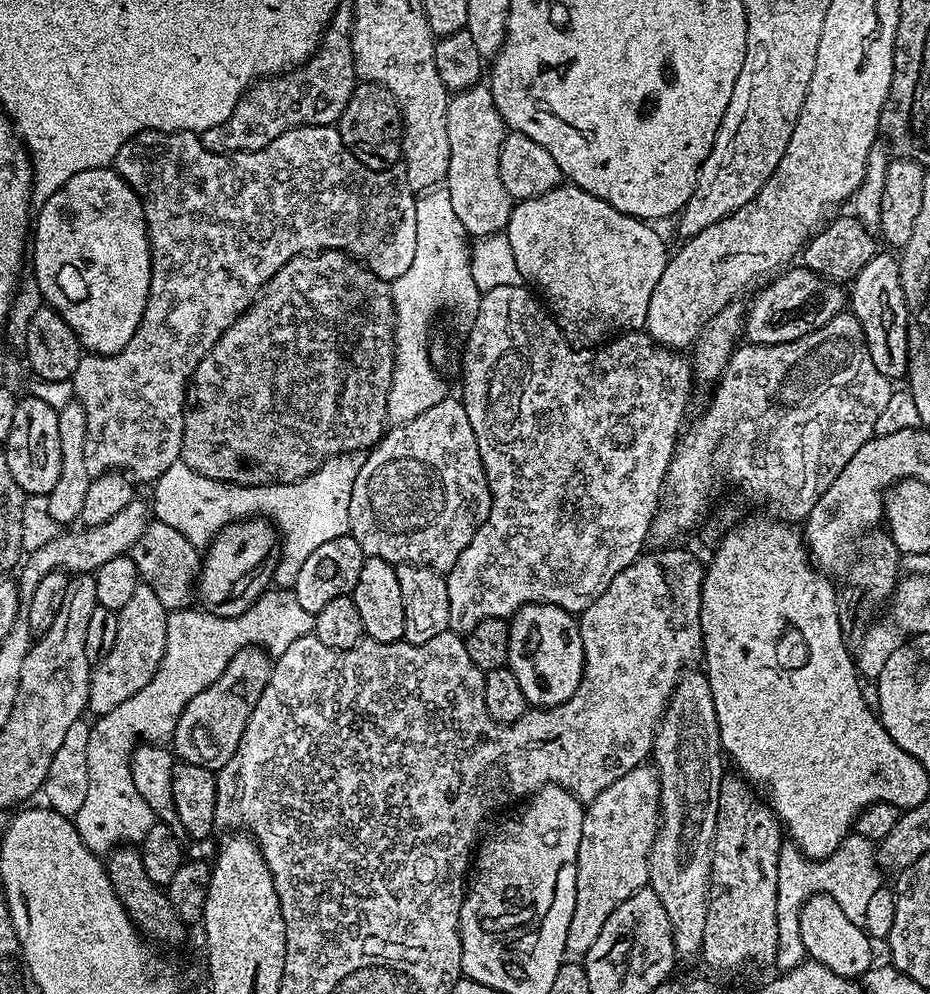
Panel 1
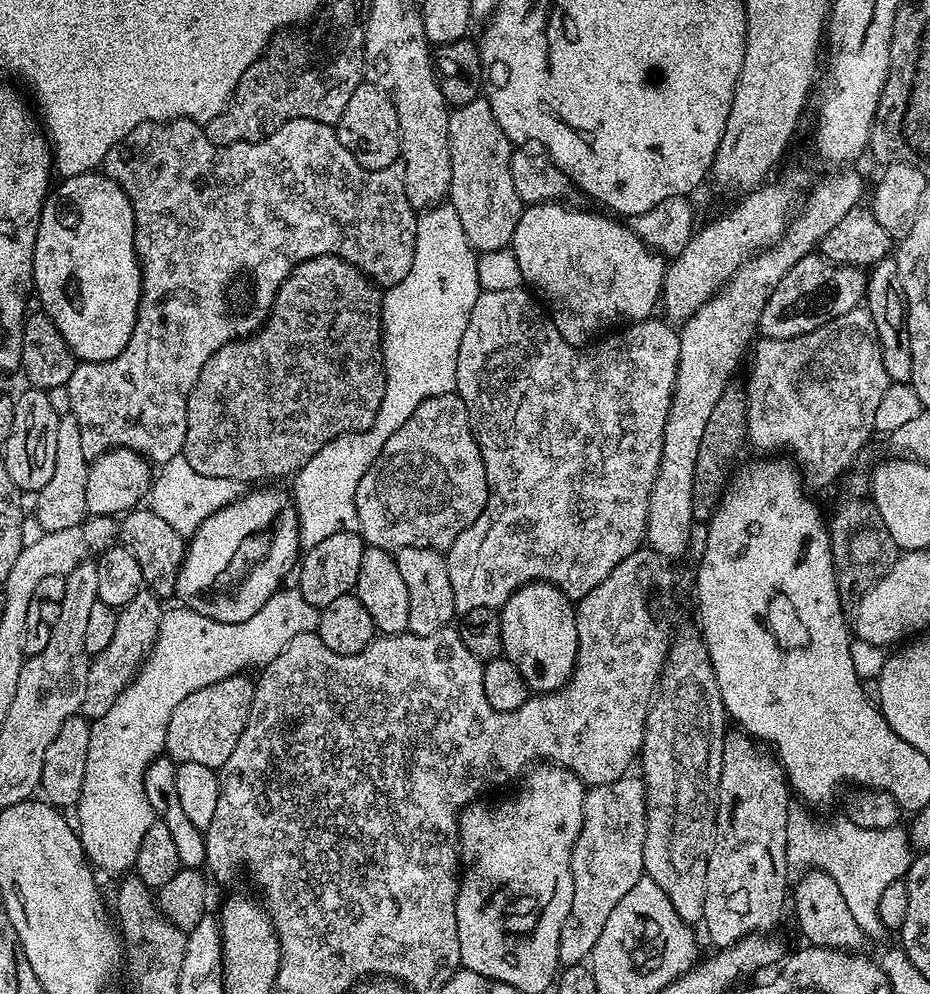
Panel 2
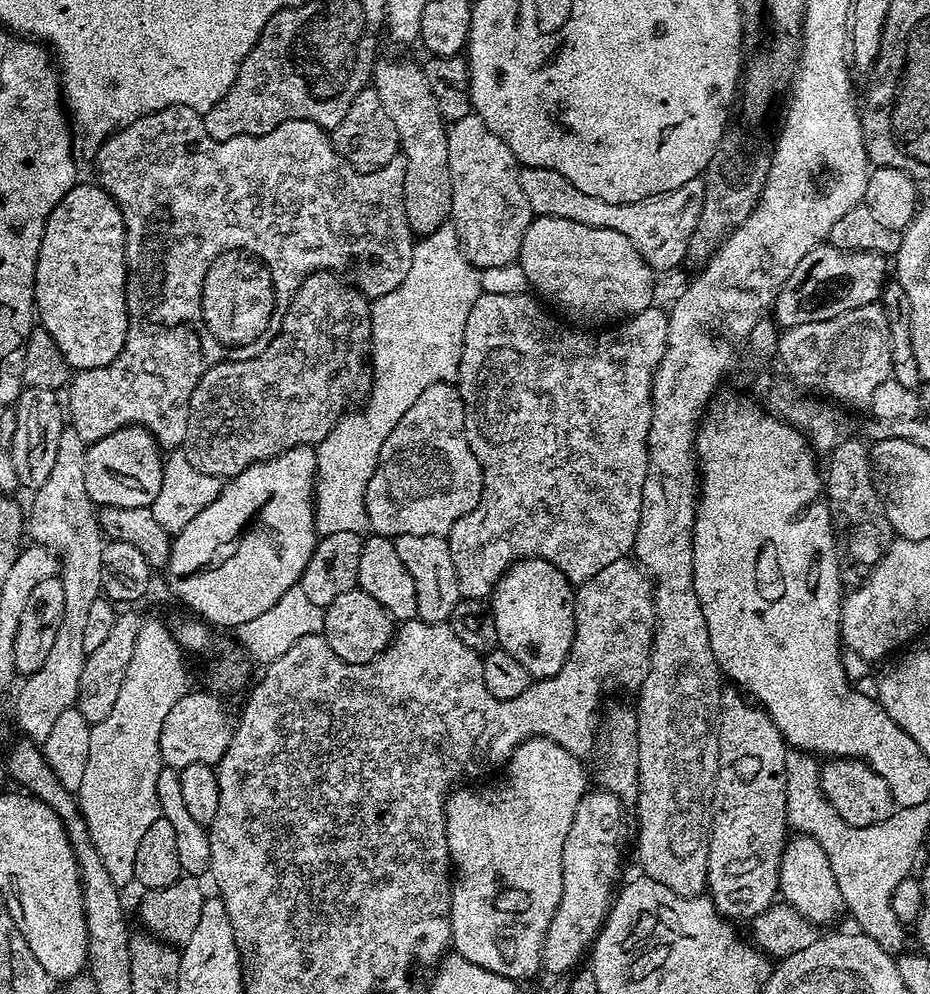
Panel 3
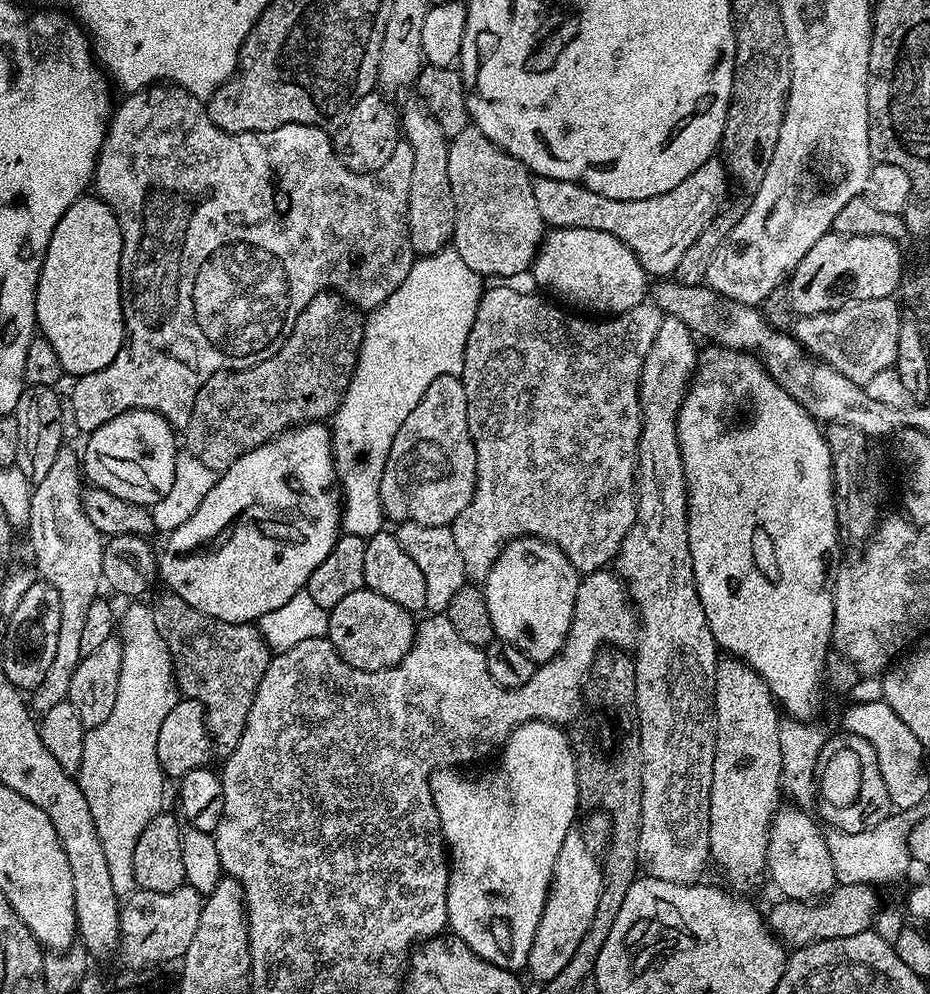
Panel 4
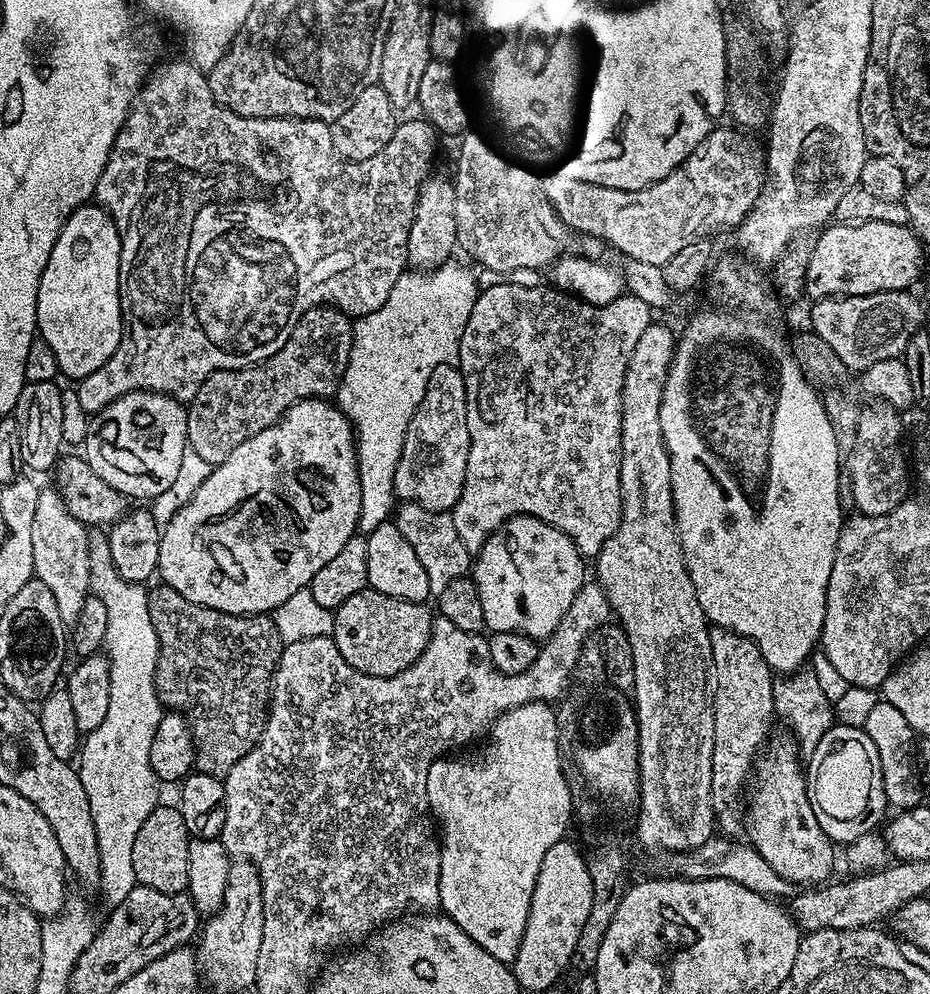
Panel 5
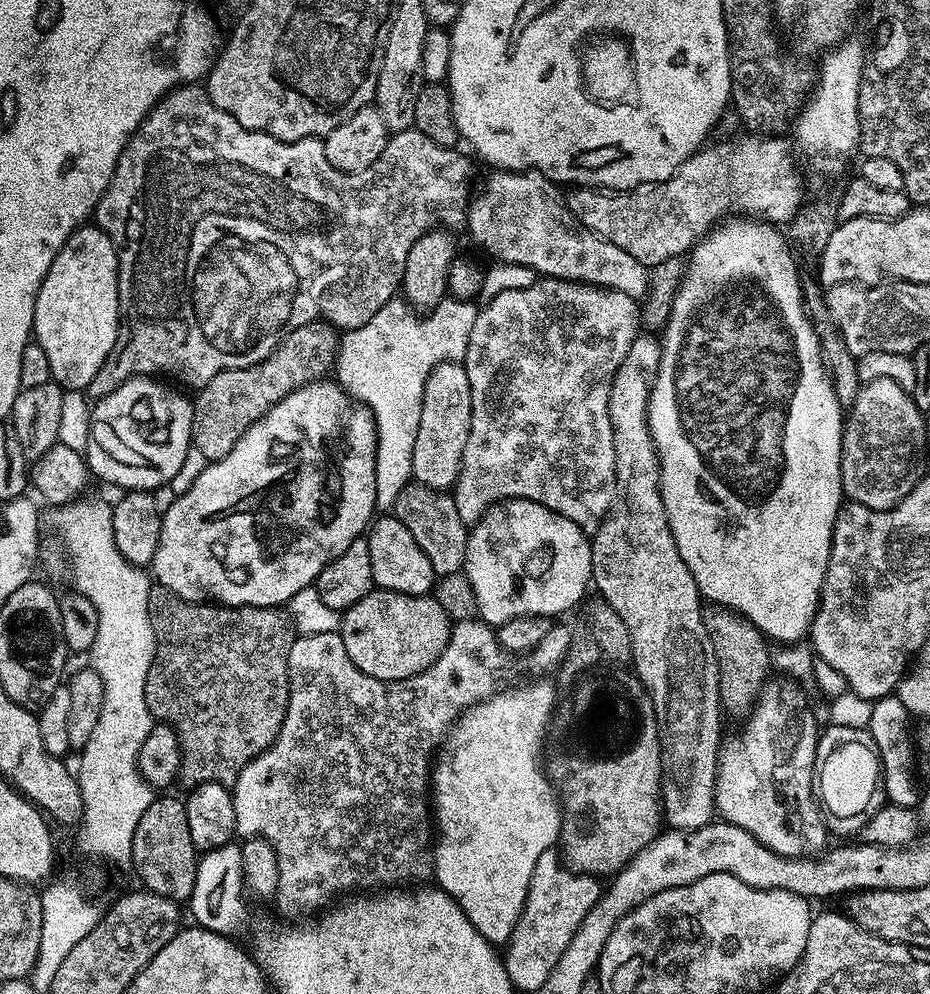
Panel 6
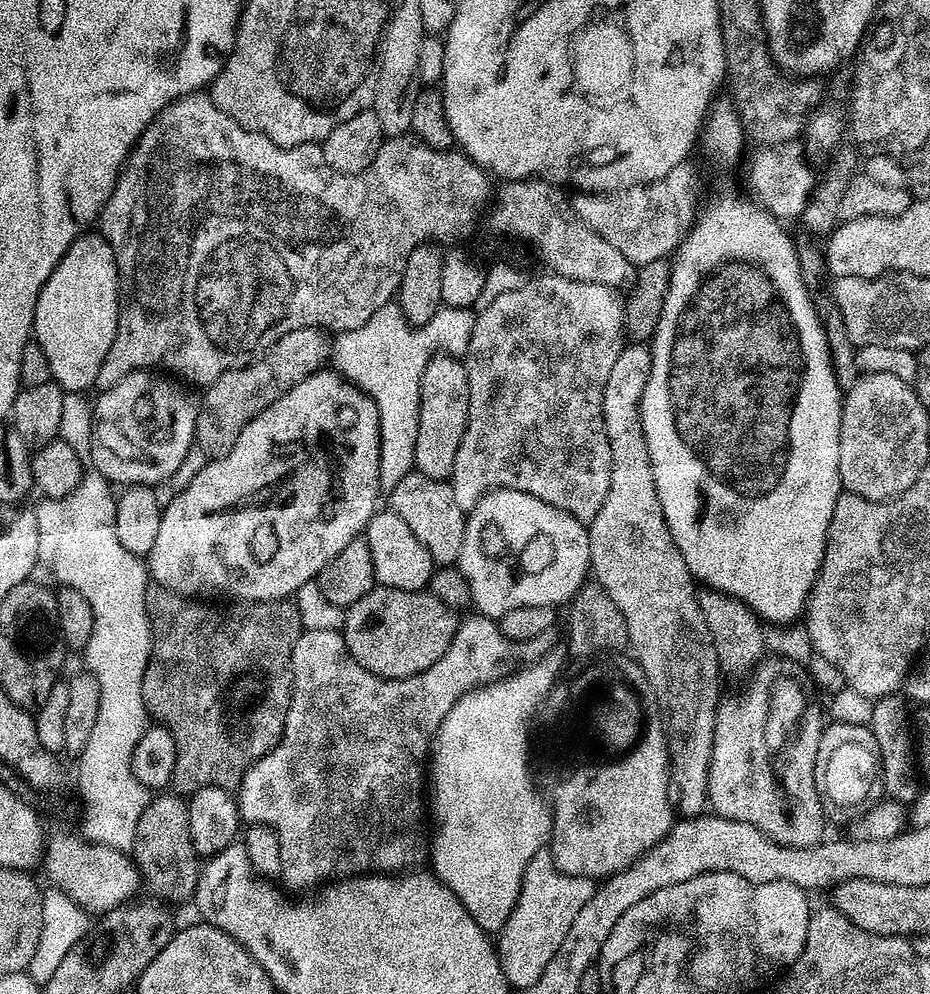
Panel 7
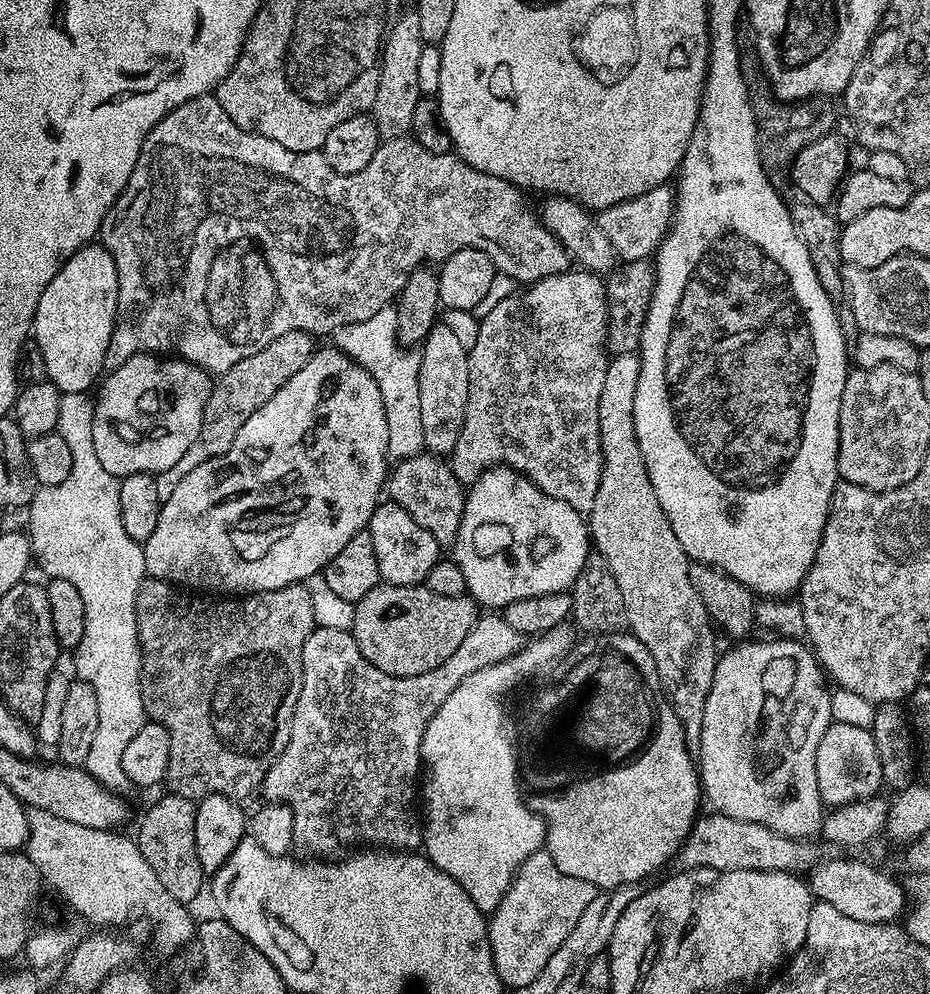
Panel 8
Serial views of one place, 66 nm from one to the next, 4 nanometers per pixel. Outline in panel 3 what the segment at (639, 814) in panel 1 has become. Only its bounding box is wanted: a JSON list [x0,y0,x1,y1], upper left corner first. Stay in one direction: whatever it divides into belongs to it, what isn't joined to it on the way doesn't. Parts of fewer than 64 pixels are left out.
[542,791,622,973]

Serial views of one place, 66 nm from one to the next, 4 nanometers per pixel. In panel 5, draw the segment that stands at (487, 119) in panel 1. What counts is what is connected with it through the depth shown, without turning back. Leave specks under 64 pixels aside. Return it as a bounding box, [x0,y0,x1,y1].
[451,131,574,274]

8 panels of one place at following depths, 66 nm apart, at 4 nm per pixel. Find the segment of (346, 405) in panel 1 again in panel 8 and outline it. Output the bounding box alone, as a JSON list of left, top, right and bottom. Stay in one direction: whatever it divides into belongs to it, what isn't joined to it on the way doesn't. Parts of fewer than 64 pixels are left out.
[199,330,314,456]

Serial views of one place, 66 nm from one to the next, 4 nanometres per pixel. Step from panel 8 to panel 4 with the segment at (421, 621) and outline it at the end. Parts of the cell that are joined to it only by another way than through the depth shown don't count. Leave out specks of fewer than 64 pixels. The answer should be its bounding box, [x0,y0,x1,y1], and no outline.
[326,586,417,672]

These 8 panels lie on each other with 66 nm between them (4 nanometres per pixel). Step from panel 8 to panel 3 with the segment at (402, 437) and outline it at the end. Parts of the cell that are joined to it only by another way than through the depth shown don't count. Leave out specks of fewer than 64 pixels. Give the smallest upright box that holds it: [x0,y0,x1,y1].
[314,223,481,536]

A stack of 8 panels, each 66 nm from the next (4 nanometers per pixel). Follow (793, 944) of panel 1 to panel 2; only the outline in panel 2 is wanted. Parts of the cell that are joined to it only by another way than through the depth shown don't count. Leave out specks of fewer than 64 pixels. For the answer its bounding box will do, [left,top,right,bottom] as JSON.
[788,806,914,937]

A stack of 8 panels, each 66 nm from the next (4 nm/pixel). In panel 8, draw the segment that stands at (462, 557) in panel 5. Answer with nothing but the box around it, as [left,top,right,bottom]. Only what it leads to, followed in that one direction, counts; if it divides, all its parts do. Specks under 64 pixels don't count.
[386,454,465,546]

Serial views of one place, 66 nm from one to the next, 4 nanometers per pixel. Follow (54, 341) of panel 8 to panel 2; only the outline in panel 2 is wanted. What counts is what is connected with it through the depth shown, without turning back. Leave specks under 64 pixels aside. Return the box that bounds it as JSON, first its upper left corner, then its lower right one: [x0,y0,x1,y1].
[32,171,140,362]

